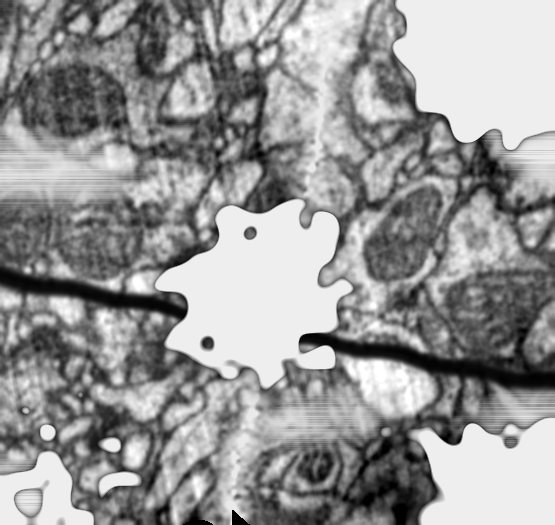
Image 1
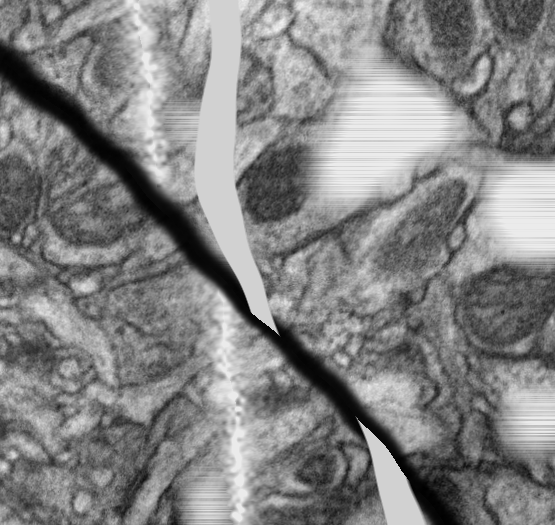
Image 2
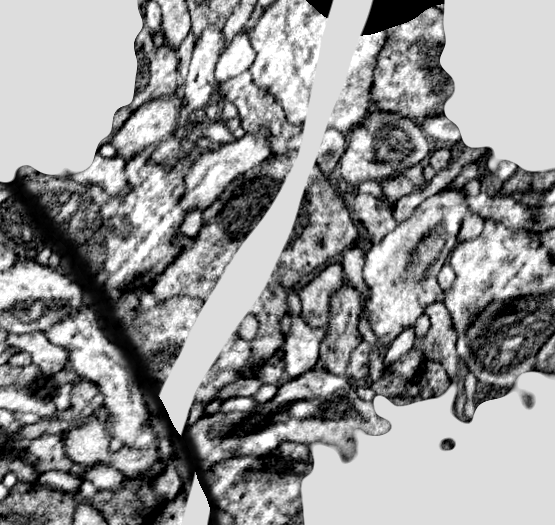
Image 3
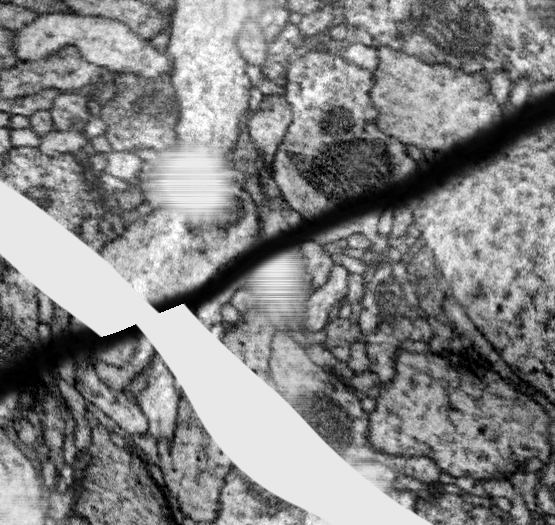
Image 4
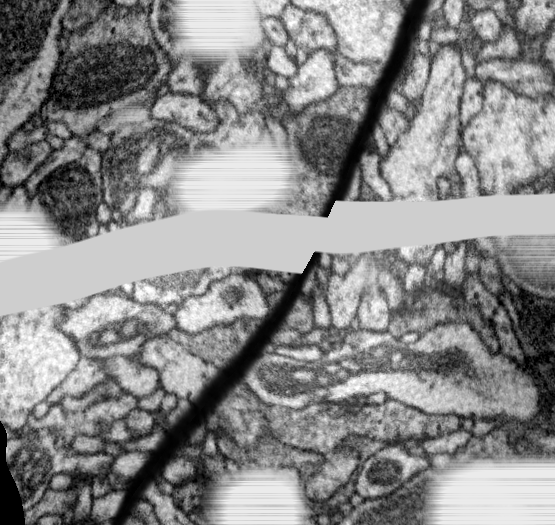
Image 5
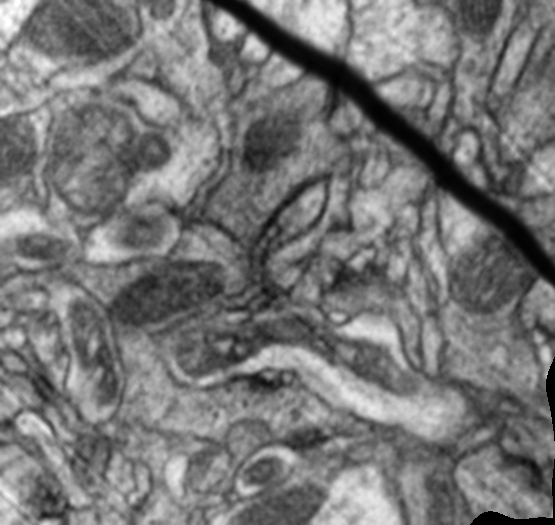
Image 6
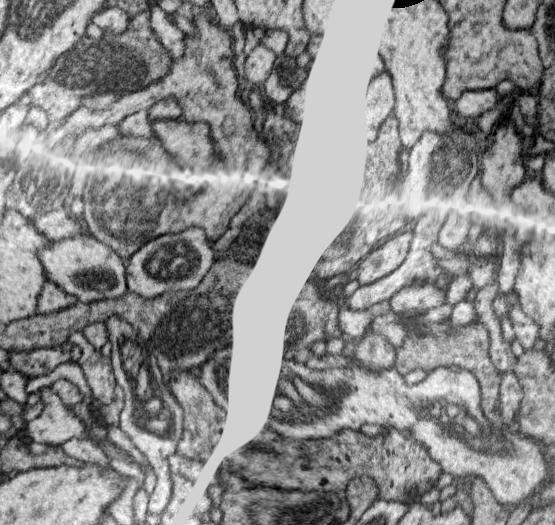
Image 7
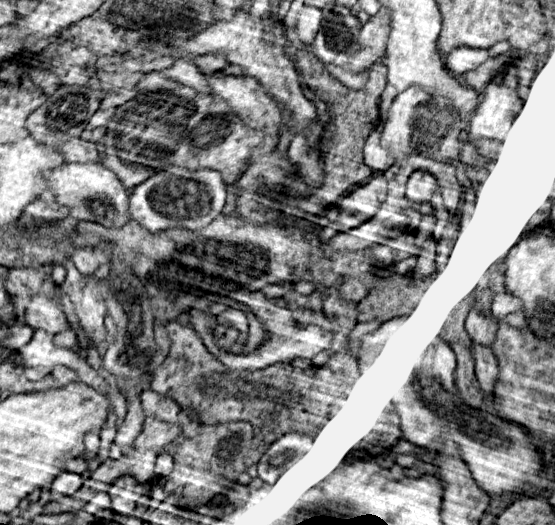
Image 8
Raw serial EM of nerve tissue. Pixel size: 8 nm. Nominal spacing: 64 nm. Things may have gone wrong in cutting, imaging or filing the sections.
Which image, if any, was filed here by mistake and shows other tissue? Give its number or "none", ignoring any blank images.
4

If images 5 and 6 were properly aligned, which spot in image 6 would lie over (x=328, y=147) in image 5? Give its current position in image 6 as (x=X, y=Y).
(x=270, y=141)

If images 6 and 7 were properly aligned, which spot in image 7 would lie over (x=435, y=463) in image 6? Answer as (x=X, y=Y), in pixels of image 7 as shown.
(x=505, y=517)

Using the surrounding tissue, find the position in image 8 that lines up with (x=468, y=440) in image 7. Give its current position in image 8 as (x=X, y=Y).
(x=443, y=415)

